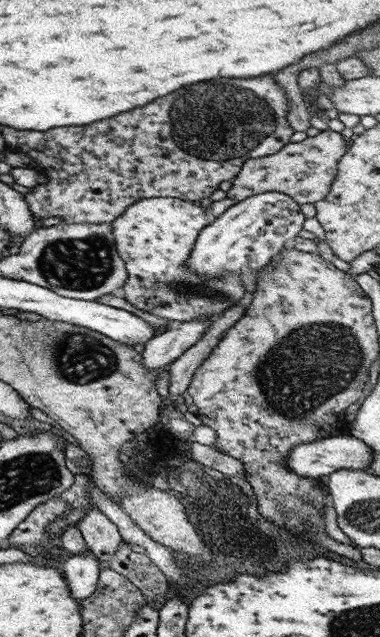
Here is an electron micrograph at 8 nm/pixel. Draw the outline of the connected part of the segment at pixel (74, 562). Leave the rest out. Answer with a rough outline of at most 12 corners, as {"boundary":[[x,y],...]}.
{"boundary":[[90,549],[64,561],[71,597],[94,594],[105,564]]}

